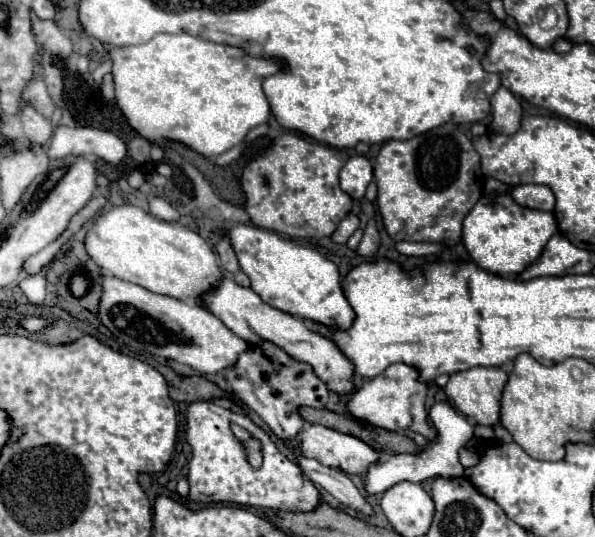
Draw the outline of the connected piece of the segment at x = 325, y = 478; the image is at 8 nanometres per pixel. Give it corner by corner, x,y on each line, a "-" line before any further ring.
294,451
294,455
300,459
300,469
304,471
304,475
312,483
324,487
342,505
354,509
358,515
364,515
364,517
372,517
374,515
372,503
368,503
366,497
360,495
360,491
356,489
356,485
350,481
350,477
344,471
334,469
334,467
326,467
316,459
306,459
298,451

